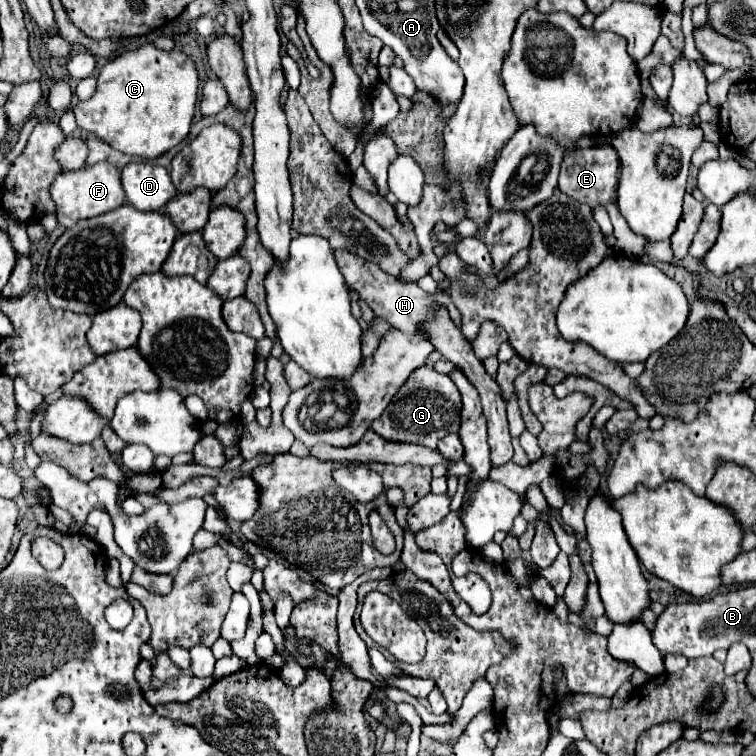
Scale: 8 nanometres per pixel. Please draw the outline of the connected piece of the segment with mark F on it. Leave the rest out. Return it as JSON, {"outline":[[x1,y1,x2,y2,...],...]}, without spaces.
{"outline":[[96,162,94,166,84,166,80,170,62,172,50,186,50,194,58,206,56,210,58,222,66,228,74,226,82,218,92,218,92,216,110,212,126,202,122,182,120,182,120,170,110,162]]}

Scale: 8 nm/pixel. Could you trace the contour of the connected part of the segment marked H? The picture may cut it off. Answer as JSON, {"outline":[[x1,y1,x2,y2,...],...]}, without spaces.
{"outline":[[336,250,334,256,336,256,338,268,340,268,340,272,342,272,344,280,346,280,346,286,350,290,354,290,360,296,360,300,364,300,378,318,386,320,392,328,396,328,400,332,406,332,406,334,422,332,428,338,428,342,434,346,434,350,438,350,444,356,444,360,450,360,456,368,460,368,464,372,464,376,476,386,476,390,480,394,482,408,484,408,484,416,488,420,488,446,490,446,492,466,502,466,502,464,510,462,514,450,512,450,512,442,510,442,512,438,510,438,510,432,508,432,506,404,500,398,498,384,484,370,484,364,476,358,476,354,472,350,472,342,454,324,454,320,450,318,448,308,438,304,434,300,434,296,424,292,416,282,394,278,394,276,386,274,378,264,366,262,358,254,352,254,348,250]]}

